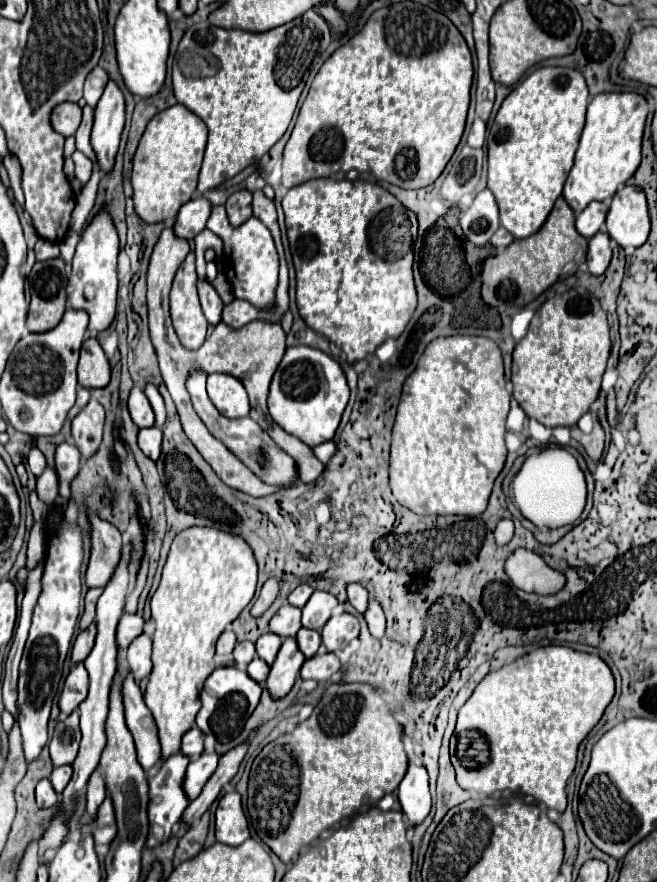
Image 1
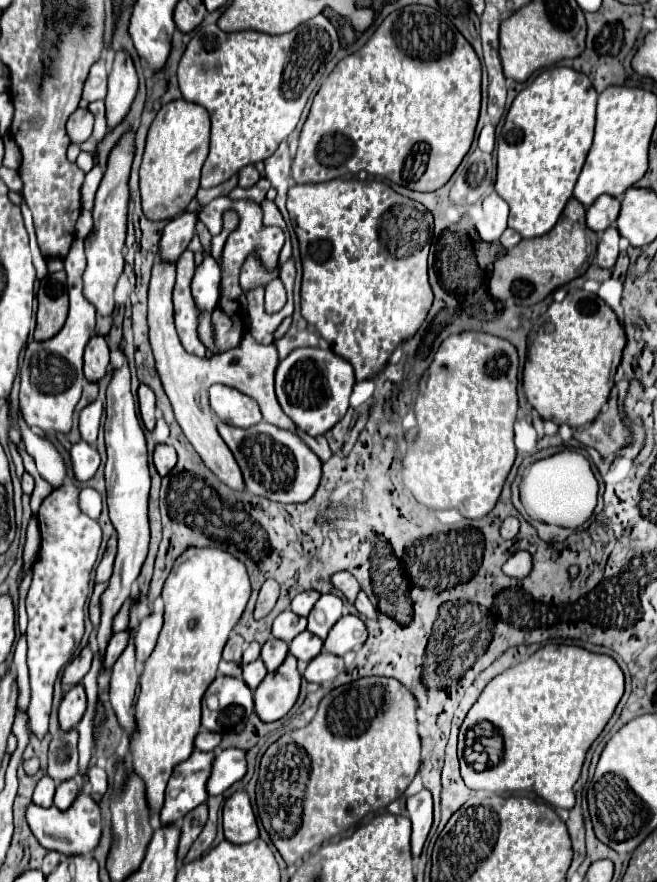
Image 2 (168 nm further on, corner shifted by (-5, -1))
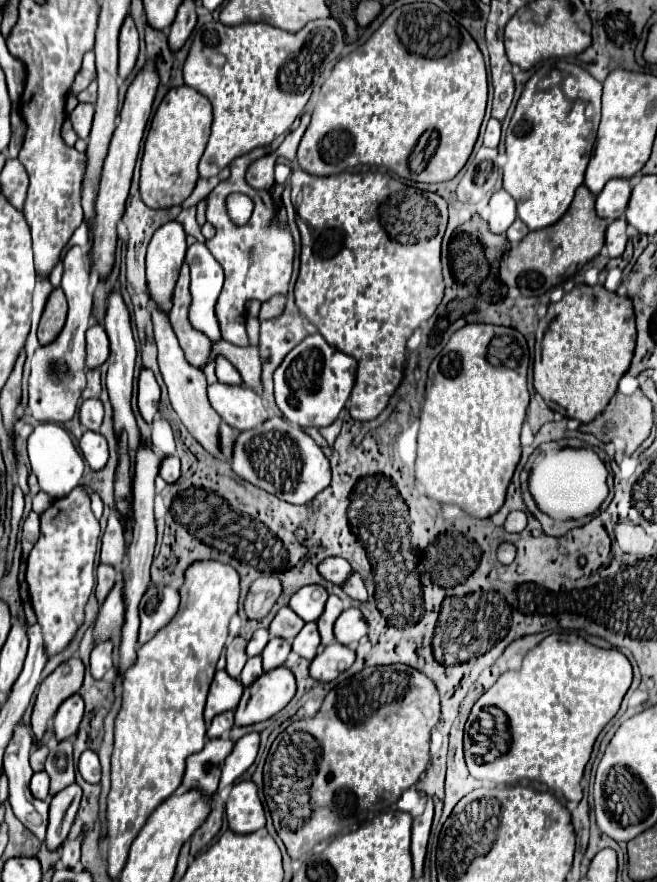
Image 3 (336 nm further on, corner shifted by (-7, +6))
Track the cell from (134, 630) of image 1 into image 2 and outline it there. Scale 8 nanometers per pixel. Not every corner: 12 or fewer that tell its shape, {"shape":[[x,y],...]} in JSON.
{"shape":[[121,630],[113,634],[107,652],[105,668],[123,654],[131,632]]}

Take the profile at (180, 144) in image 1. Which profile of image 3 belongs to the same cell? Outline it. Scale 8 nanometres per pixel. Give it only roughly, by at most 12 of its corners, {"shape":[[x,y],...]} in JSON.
{"shape":[[195,89],[167,91],[141,159],[151,209],[181,205],[213,121]]}

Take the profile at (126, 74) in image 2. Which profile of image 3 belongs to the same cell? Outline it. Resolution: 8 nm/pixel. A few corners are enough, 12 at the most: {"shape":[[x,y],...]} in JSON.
{"shape":[[131,15],[119,33],[119,77],[127,79],[139,53]]}

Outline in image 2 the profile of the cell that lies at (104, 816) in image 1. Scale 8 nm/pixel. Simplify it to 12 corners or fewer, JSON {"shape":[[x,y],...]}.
{"shape":[[83,790],[69,810],[27,808],[41,846],[91,856],[101,808]]}

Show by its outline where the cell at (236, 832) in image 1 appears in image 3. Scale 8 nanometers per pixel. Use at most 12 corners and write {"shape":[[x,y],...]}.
{"shape":[[253,781],[233,785],[227,821],[235,833],[265,827]]}

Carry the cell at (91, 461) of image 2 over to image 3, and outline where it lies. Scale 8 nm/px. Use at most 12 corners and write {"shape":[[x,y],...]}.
{"shape":[[85,431],[79,449],[93,471],[105,467],[109,453],[101,433]]}

